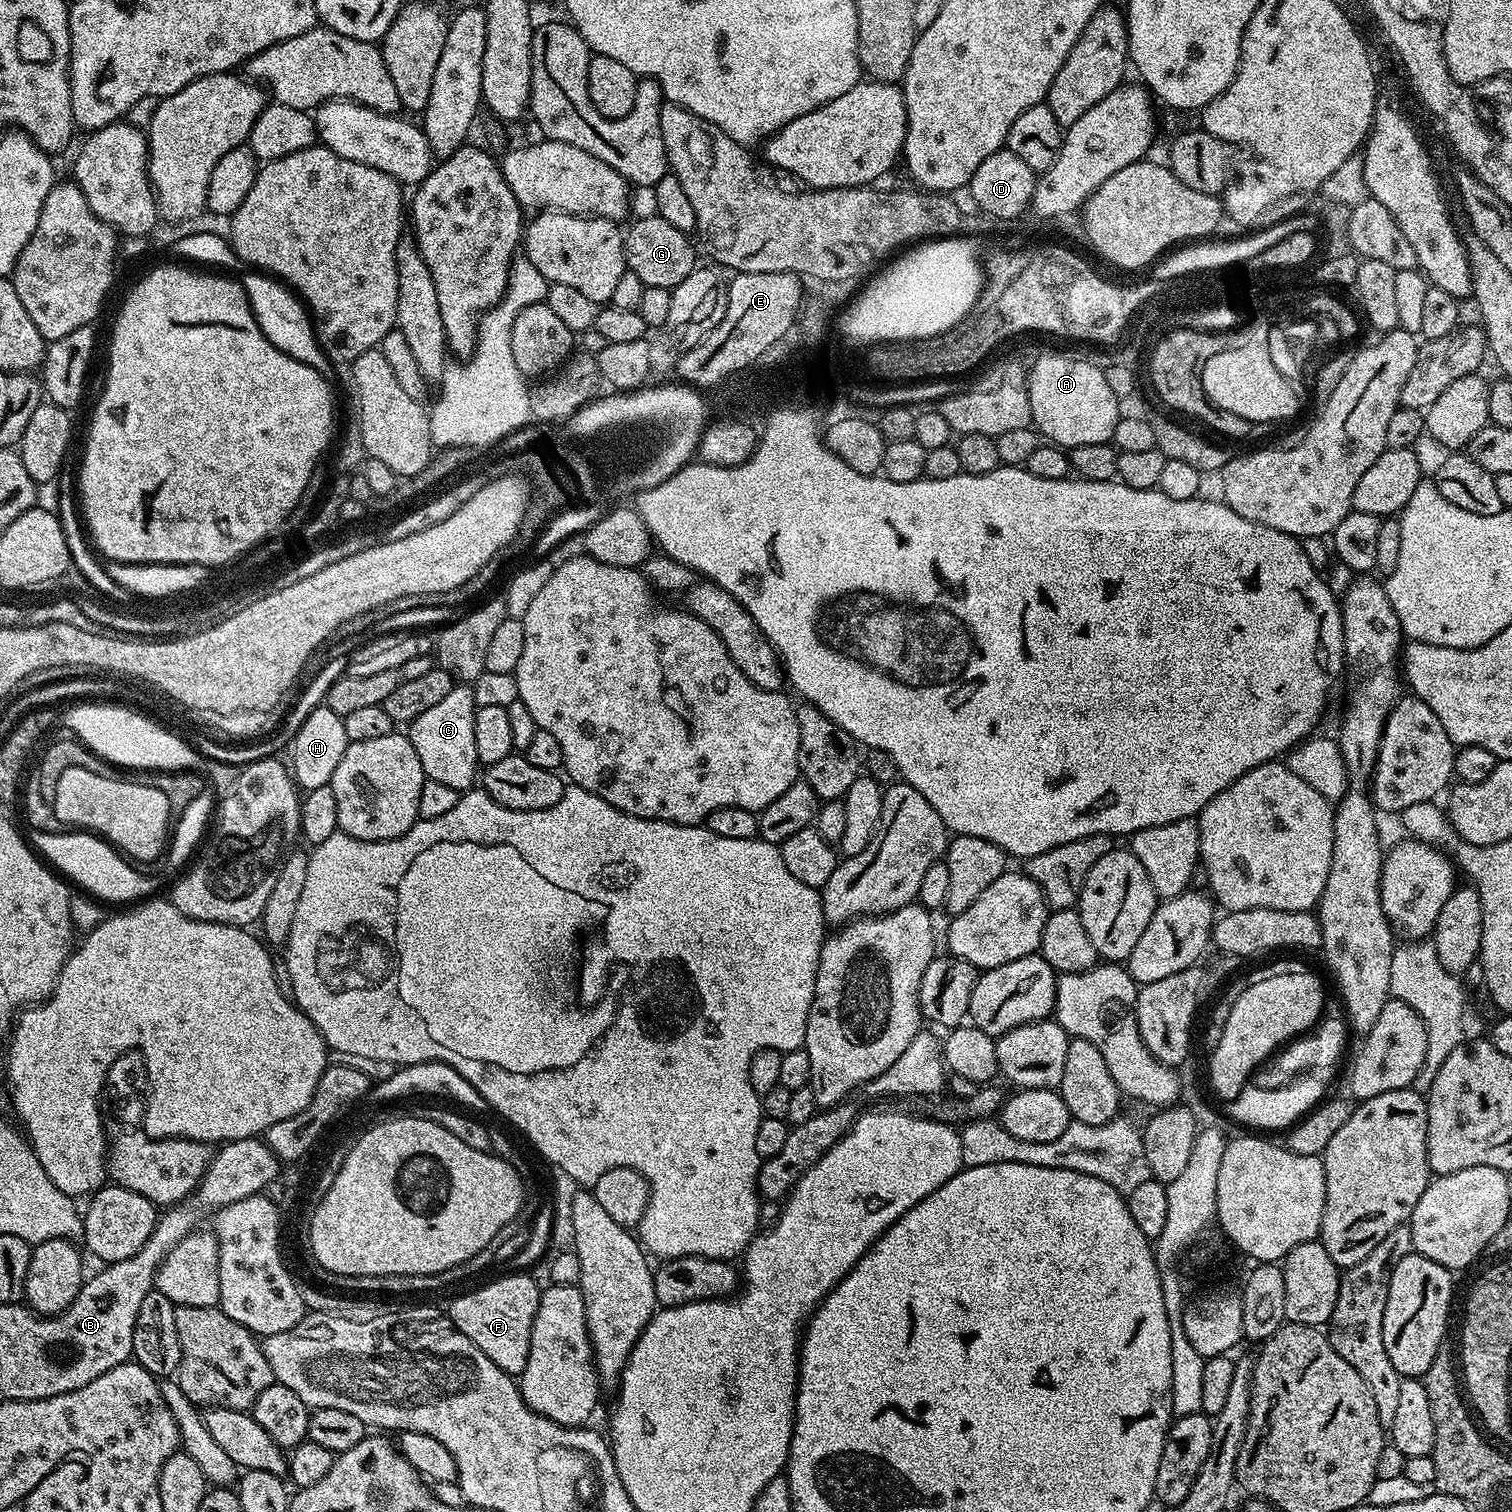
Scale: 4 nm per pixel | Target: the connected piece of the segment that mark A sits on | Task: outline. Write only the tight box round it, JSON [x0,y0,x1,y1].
[1027,356,1122,450]

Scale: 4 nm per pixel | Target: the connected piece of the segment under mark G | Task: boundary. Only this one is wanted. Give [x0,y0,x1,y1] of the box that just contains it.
[624,214,697,289]

